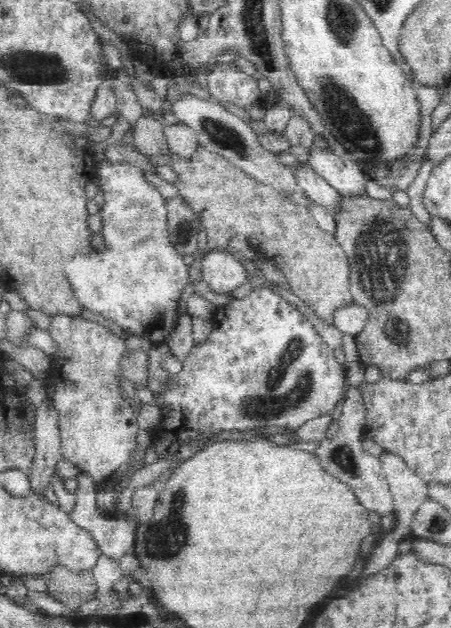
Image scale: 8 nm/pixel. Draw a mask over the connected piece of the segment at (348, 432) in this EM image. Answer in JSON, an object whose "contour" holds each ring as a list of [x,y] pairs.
{"contour":[[[347,387],[344,393],[343,409],[338,419],[339,429],[332,439],[323,438],[318,442],[318,447],[314,449],[313,455],[321,467],[329,472],[333,477],[348,485],[360,499],[360,502],[371,511],[378,514],[389,515],[394,511],[393,500],[389,493],[387,480],[381,471],[379,458],[369,454],[361,444],[364,439],[364,427],[367,421],[367,407],[364,398],[357,388]]]}

